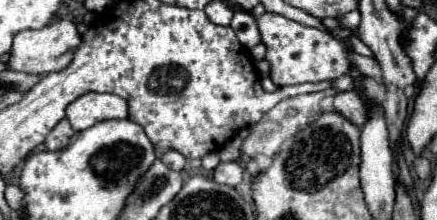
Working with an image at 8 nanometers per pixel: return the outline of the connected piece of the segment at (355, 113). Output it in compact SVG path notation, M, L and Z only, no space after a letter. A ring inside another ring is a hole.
M357 91L337 93L333 107L337 113L341 113L345 119L349 119L357 127L361 127L363 121L367 121L367 107L363 105L363 99L357 95Z

